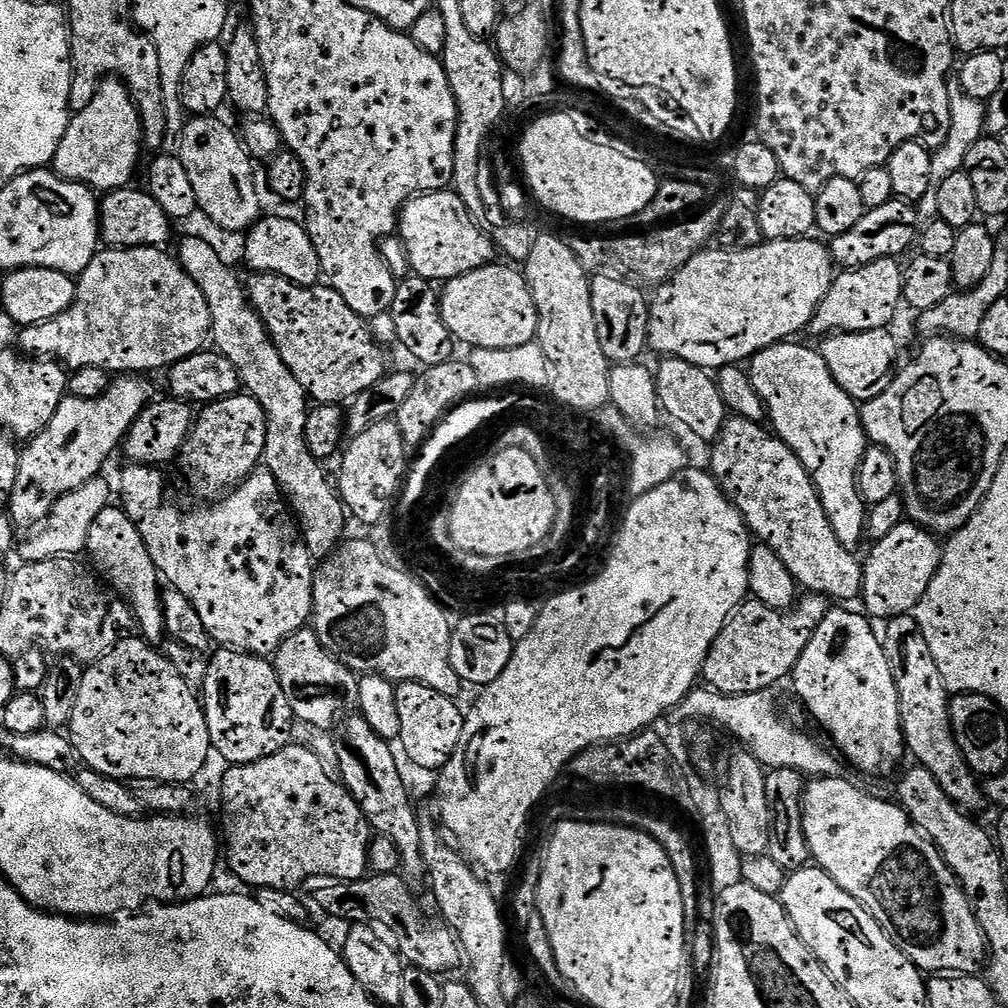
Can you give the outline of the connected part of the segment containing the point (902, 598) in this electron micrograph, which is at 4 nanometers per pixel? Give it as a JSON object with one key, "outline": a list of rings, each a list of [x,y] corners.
{"outline":[[[911,522],[898,524],[886,538],[871,545],[872,553],[864,564],[864,608],[869,617],[881,622],[909,615],[926,594],[934,574],[940,569],[941,541],[925,528]]]}

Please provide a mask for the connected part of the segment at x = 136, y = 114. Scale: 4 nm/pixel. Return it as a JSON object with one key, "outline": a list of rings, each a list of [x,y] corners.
{"outline":[[[105,78],[100,81],[92,101],[69,119],[68,129],[58,146],[56,157],[52,159],[51,167],[56,175],[64,180],[75,180],[78,184],[87,184],[96,190],[123,188],[133,183],[132,174],[136,170],[136,163],[140,160],[140,144],[142,148],[140,110],[132,99],[132,93],[119,79]]]}

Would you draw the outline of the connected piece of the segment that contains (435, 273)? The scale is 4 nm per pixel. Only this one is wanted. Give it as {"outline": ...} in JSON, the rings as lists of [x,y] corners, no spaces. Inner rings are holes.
{"outline":[[[452,190],[421,192],[404,203],[398,217],[398,236],[404,239],[408,264],[423,280],[447,282],[466,274],[469,269],[468,236],[480,235],[479,223]]]}

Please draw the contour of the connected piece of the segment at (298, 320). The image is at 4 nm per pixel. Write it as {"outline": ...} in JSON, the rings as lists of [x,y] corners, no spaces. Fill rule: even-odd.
{"outline":[[[269,272],[252,274],[249,277],[249,280],[246,280],[248,299],[252,301],[282,362],[286,362],[294,378],[298,378],[298,382],[302,382],[302,386],[308,389],[309,397],[317,405],[340,406],[345,402],[351,402],[364,391],[372,389],[385,375],[384,360],[376,353],[378,344],[373,339],[369,321],[354,314],[354,310],[346,306],[342,294],[338,294],[335,288],[331,286],[304,288],[301,284],[295,284]]]}

